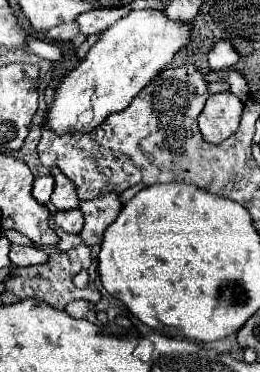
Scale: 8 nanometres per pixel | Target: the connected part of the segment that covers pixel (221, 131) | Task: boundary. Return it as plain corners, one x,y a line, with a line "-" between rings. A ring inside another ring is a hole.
231,93
209,95
205,109
199,115
199,129
207,143
223,143
241,123
243,103

